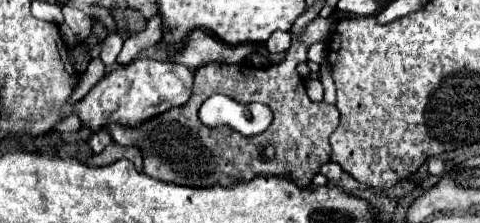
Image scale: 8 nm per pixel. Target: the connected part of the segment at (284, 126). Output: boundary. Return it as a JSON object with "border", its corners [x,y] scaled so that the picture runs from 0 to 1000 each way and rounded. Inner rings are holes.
{"border":[[[660,76],[627,157],[610,157],[606,211],[594,229],[594,265],[556,309],[531,309],[515,283],[435,283],[406,318],[406,426],[390,471],[352,489],[319,534],[298,543],[285,570],[252,552],[223,561],[231,623],[244,650],[281,650],[298,695],[298,767],[340,821],[365,821],[385,839],[477,839],[494,821],[519,821],[540,785],[602,794],[619,839],[644,839],[648,803],[665,776],[665,749],[685,722],[690,650],[685,605],[706,561],[706,498],[677,453],[644,453],[635,417],[635,363],[627,363],[615,300],[640,274],[640,229],[652,193],[698,130],[698,94]],[[631,381],[631,390],[627,390]],[[448,417],[465,417],[490,453],[519,462],[544,453],[577,498],[569,561],[531,614],[506,614],[477,570],[427,570],[410,498],[427,444]]]}

